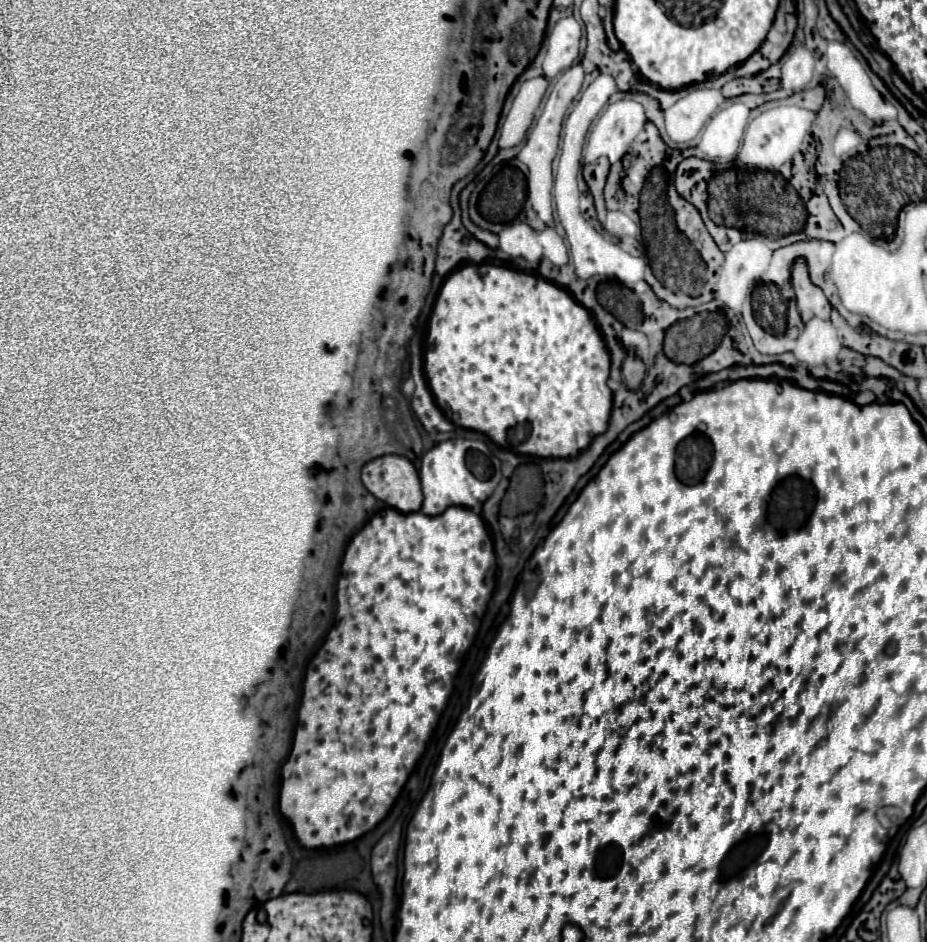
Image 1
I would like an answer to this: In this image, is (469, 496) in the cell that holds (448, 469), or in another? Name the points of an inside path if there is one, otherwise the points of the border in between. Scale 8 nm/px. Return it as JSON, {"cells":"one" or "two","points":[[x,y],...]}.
{"cells":"one","points":[[461,491]]}

